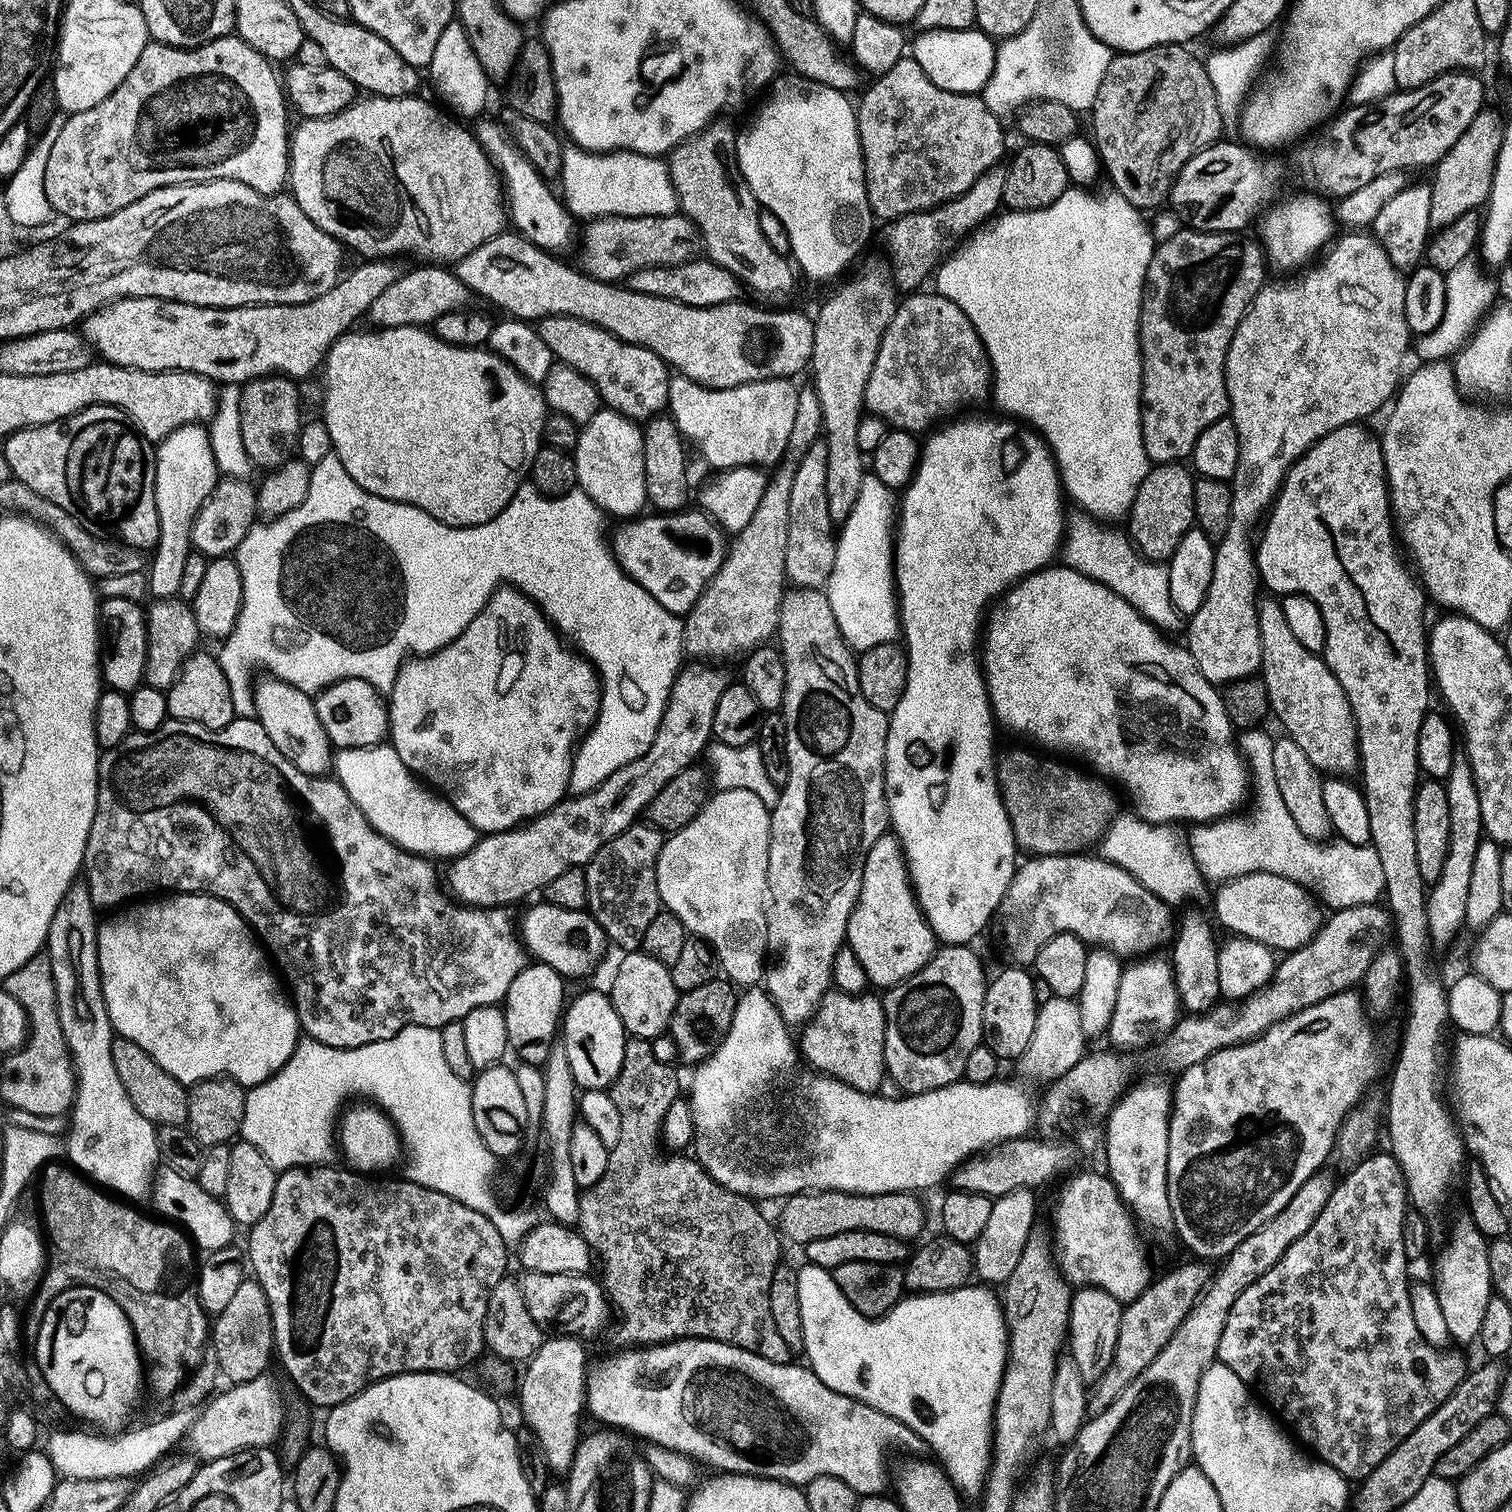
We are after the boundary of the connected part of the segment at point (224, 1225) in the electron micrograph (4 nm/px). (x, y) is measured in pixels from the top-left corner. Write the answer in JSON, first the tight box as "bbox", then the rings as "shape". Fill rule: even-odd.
{"bbox":[150,1166,234,1253],"shape":[[[164,1166],[155,1173],[154,1183],[150,1189],[150,1200],[156,1203],[161,1217],[175,1222],[185,1233],[192,1235],[192,1240],[198,1247],[204,1248],[205,1253],[213,1252],[219,1248],[227,1248],[233,1243],[232,1231],[234,1225],[228,1208],[219,1196],[206,1194],[202,1190],[199,1179],[184,1176],[175,1169]]]}

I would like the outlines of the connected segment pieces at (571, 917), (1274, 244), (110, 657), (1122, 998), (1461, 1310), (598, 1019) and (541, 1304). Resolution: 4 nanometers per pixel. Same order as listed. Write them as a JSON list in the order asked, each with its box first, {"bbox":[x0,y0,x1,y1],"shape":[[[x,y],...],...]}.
[{"bbox":[518,902,610,976],"shape":[[[539,902],[518,920],[518,935],[533,961],[553,968],[559,976],[588,976],[600,964],[604,951],[610,948],[608,935],[598,926],[591,912],[566,910],[547,902]]]},{"bbox":[1258,194,1334,269],"shape":[[[1319,194],[1307,195],[1292,196],[1281,204],[1273,203],[1263,213],[1259,221],[1261,224],[1258,240],[1266,253],[1267,263],[1271,267],[1273,264],[1276,268],[1303,269],[1333,239],[1334,216],[1330,211],[1329,201]]]},{"bbox":[98,598,148,694],"shape":[[[128,598],[101,599],[98,615],[106,637],[106,651],[100,661],[100,675],[111,691],[131,694],[144,684],[146,654],[148,653],[148,617],[139,603]]]},{"bbox":[1106,954,1182,1048],"shape":[[[1148,954],[1136,958],[1132,964],[1123,969],[1118,982],[1118,1002],[1114,1002],[1114,1014],[1110,1018],[1110,1026],[1106,1033],[1111,1047],[1144,1048],[1152,1039],[1163,1038],[1176,1027],[1182,1016],[1180,995],[1176,989],[1176,976],[1172,973],[1172,965],[1160,954]]]},{"bbox":[1434,1218,1494,1344],"shape":[[[1467,1218],[1456,1220],[1448,1232],[1448,1245],[1436,1260],[1436,1280],[1434,1287],[1438,1294],[1438,1306],[1446,1318],[1446,1330],[1453,1341],[1468,1344],[1480,1335],[1482,1318],[1486,1315],[1486,1302],[1494,1294],[1490,1262],[1488,1258],[1489,1241]]]},{"bbox":[562,991,626,1089],"shape":[[[607,991],[580,992],[573,1000],[571,997],[562,1013],[562,1047],[566,1050],[566,1058],[570,1058],[570,1070],[581,1089],[611,1089],[612,1083],[622,1070],[625,1039],[626,1033],[622,1026],[622,1018],[618,1018],[618,1010],[614,1010],[611,995]]]},{"bbox":[518,1271,610,1338],"shape":[[[525,1271],[523,1275],[519,1277],[518,1283],[526,1302],[526,1310],[530,1310],[530,1318],[534,1318],[534,1322],[542,1326],[553,1324],[556,1327],[553,1329],[577,1338],[596,1336],[603,1330],[610,1313],[610,1304],[599,1279],[591,1280],[591,1275],[583,1272],[538,1274]]]}]

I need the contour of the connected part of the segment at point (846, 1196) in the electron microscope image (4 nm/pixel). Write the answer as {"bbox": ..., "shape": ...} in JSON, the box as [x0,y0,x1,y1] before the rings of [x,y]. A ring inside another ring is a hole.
{"bbox":[778,1192,924,1246],"shape":[[[797,1192],[787,1197],[780,1208],[778,1228],[797,1246],[815,1242],[818,1238],[830,1238],[834,1234],[846,1234],[846,1230],[874,1230],[874,1234],[890,1234],[905,1242],[912,1239],[924,1228],[924,1204],[919,1195],[911,1192],[890,1194],[858,1194],[857,1192]]]}

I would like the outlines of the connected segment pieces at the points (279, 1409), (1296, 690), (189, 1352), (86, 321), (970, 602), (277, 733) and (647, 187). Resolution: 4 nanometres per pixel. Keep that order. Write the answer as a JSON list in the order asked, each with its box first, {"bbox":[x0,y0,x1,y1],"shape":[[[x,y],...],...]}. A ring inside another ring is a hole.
[{"bbox":[186,1374,286,1462],"shape":[[[265,1374],[245,1384],[232,1384],[225,1392],[220,1390],[213,1395],[204,1405],[202,1418],[194,1422],[186,1435],[193,1457],[207,1462],[244,1452],[247,1448],[266,1448],[280,1440],[286,1425],[284,1400],[270,1377]]]},{"bbox":[1257,595,1359,776],"shape":[[[1263,595],[1257,601],[1257,612],[1262,646],[1260,677],[1267,688],[1271,713],[1280,720],[1285,735],[1305,751],[1306,758],[1321,773],[1334,776],[1355,773],[1359,769],[1356,719],[1341,683],[1323,657],[1306,650],[1291,632],[1277,597]]]},{"bbox":[106,1275,210,1398],"shape":[[[114,1275],[107,1277],[106,1291],[109,1298],[119,1306],[126,1314],[126,1318],[132,1327],[132,1333],[136,1336],[136,1344],[140,1347],[140,1355],[146,1365],[146,1384],[153,1388],[158,1395],[164,1398],[171,1397],[174,1390],[178,1390],[188,1375],[200,1364],[206,1355],[206,1345],[210,1340],[210,1316],[200,1305],[200,1298],[195,1291],[188,1290],[181,1296],[163,1296],[163,1291],[147,1292],[137,1290],[130,1286],[126,1278],[118,1278]]]},{"bbox":[82,258,402,385],"shape":[[[368,258],[353,270],[352,273],[345,275],[337,280],[336,284],[326,294],[322,294],[318,298],[314,298],[310,302],[302,302],[301,304],[247,304],[246,306],[238,306],[237,308],[207,308],[206,306],[194,306],[186,302],[174,302],[173,300],[163,300],[162,298],[122,298],[115,300],[113,304],[106,304],[99,308],[97,312],[91,312],[89,316],[85,316],[82,321],[82,335],[92,345],[93,353],[101,361],[109,364],[117,364],[123,368],[133,368],[134,370],[146,370],[147,372],[193,372],[199,376],[204,376],[208,380],[215,382],[217,385],[225,384],[245,385],[249,380],[257,380],[260,376],[287,376],[293,382],[304,380],[312,371],[319,369],[323,365],[324,357],[328,355],[328,348],[337,340],[339,336],[343,336],[345,332],[353,327],[352,324],[356,319],[367,317],[370,306],[374,306],[376,299],[387,290],[394,282],[398,282],[402,268],[398,266],[397,261],[392,258]]]},{"bbox":[884,416,1066,944],"shape":[[[968,416],[965,420],[956,419],[960,418],[949,419],[947,423],[940,426],[945,426],[945,428],[937,427],[931,433],[933,436],[928,441],[923,441],[919,449],[919,461],[915,466],[915,472],[902,492],[904,501],[901,504],[899,501],[898,504],[898,523],[894,528],[894,579],[902,640],[906,645],[908,657],[908,680],[905,682],[904,693],[900,696],[900,701],[890,713],[886,738],[886,762],[884,763],[884,789],[888,799],[890,828],[896,839],[900,841],[900,847],[904,849],[904,859],[908,861],[908,875],[912,877],[912,886],[920,902],[920,908],[928,919],[928,924],[932,927],[932,933],[935,934],[937,941],[944,944],[968,944],[983,930],[984,924],[990,923],[991,920],[993,923],[1018,867],[1018,859],[1016,860],[1018,845],[1014,838],[1014,830],[1010,826],[1004,800],[1000,796],[998,751],[996,752],[997,725],[992,715],[992,702],[988,698],[988,688],[984,684],[984,669],[978,659],[982,625],[985,623],[986,613],[993,601],[1003,597],[1009,588],[1019,584],[1020,581],[1033,576],[1036,572],[1043,572],[1053,563],[1052,555],[1055,552],[1057,555],[1066,531],[1066,515],[1064,516],[1063,510],[1060,509],[1060,496],[1062,497],[1060,473],[1052,458],[1052,450],[1043,439],[1031,427],[1021,426],[1012,418],[987,420],[984,416]]]},{"bbox":[252,678,334,776],"shape":[[[264,678],[256,684],[252,692],[252,704],[256,707],[255,719],[270,734],[270,742],[278,746],[278,750],[298,770],[311,776],[324,776],[333,767],[334,749],[328,740],[326,730],[322,730],[322,722],[318,722],[316,701],[309,693],[290,686],[284,680]]]},{"bbox":[559,146,677,217],"shape":[[[568,146],[561,154],[559,195],[573,217],[670,216],[677,211],[676,191],[668,165],[659,156],[638,152],[587,152]]]}]

